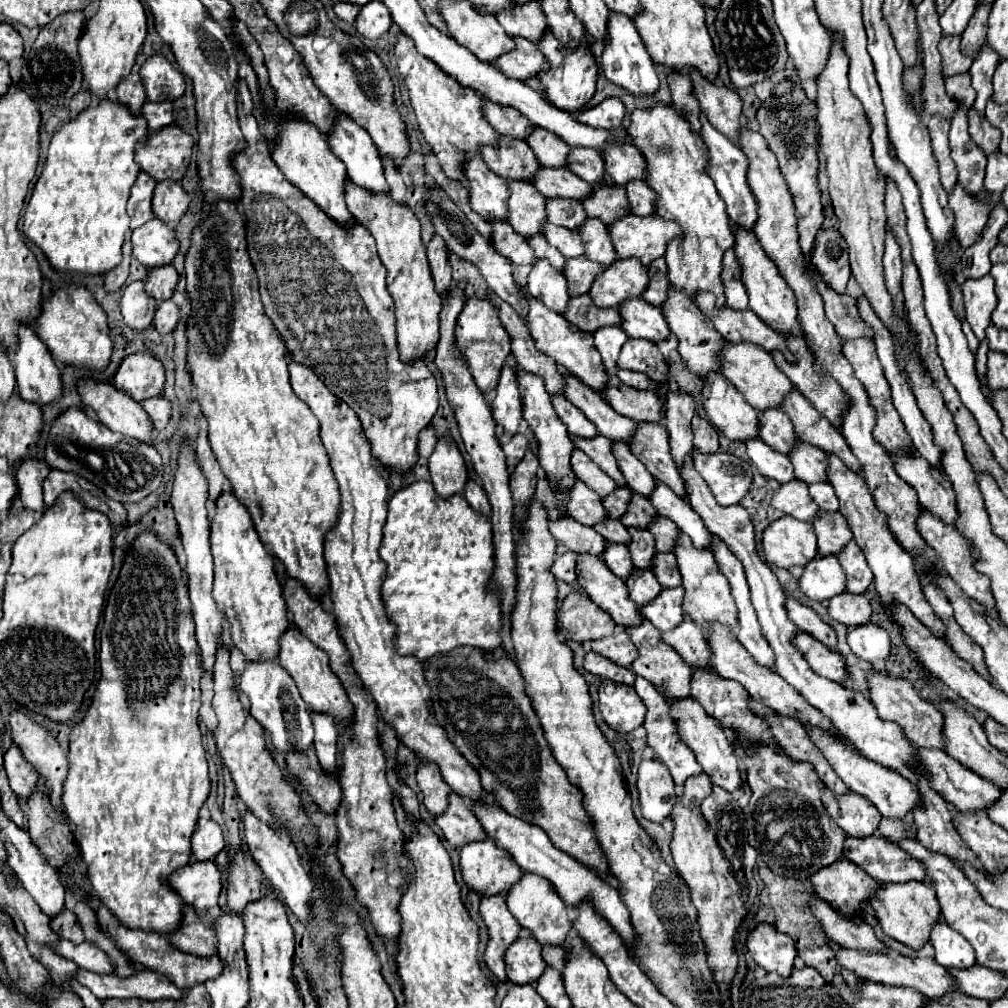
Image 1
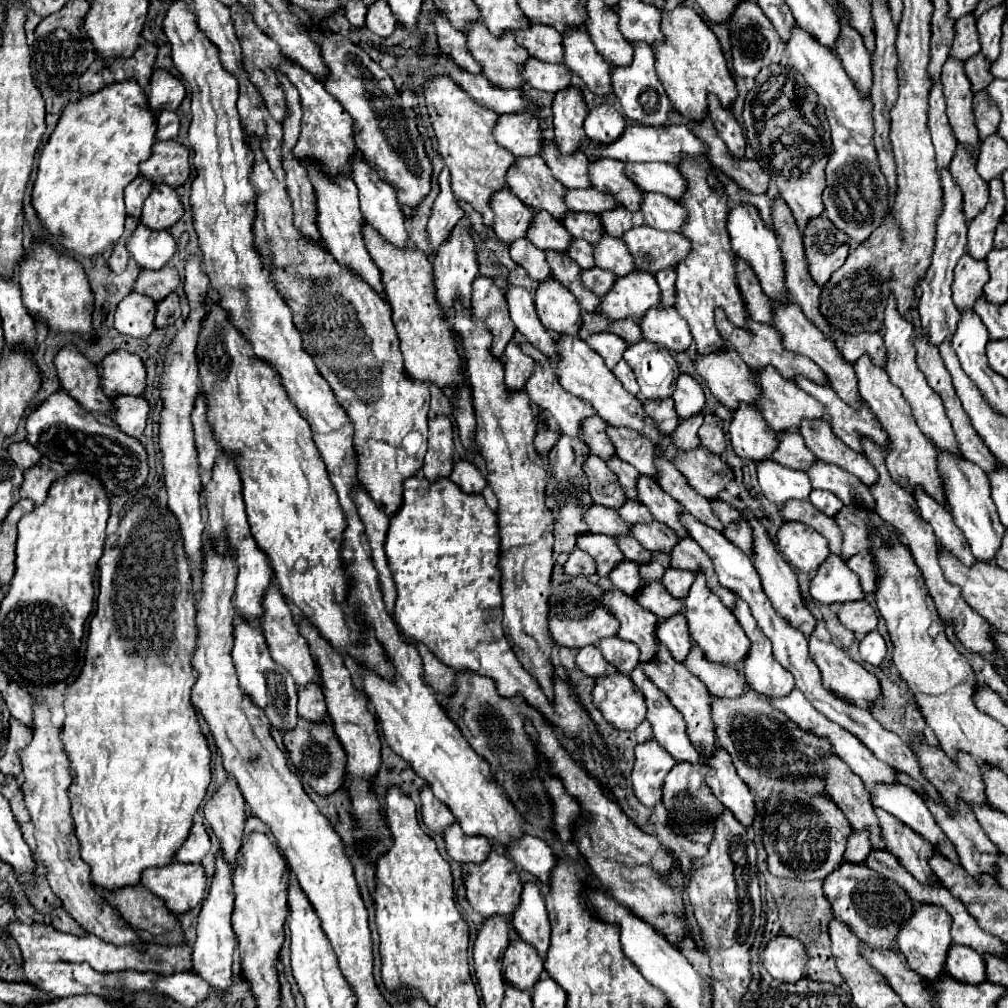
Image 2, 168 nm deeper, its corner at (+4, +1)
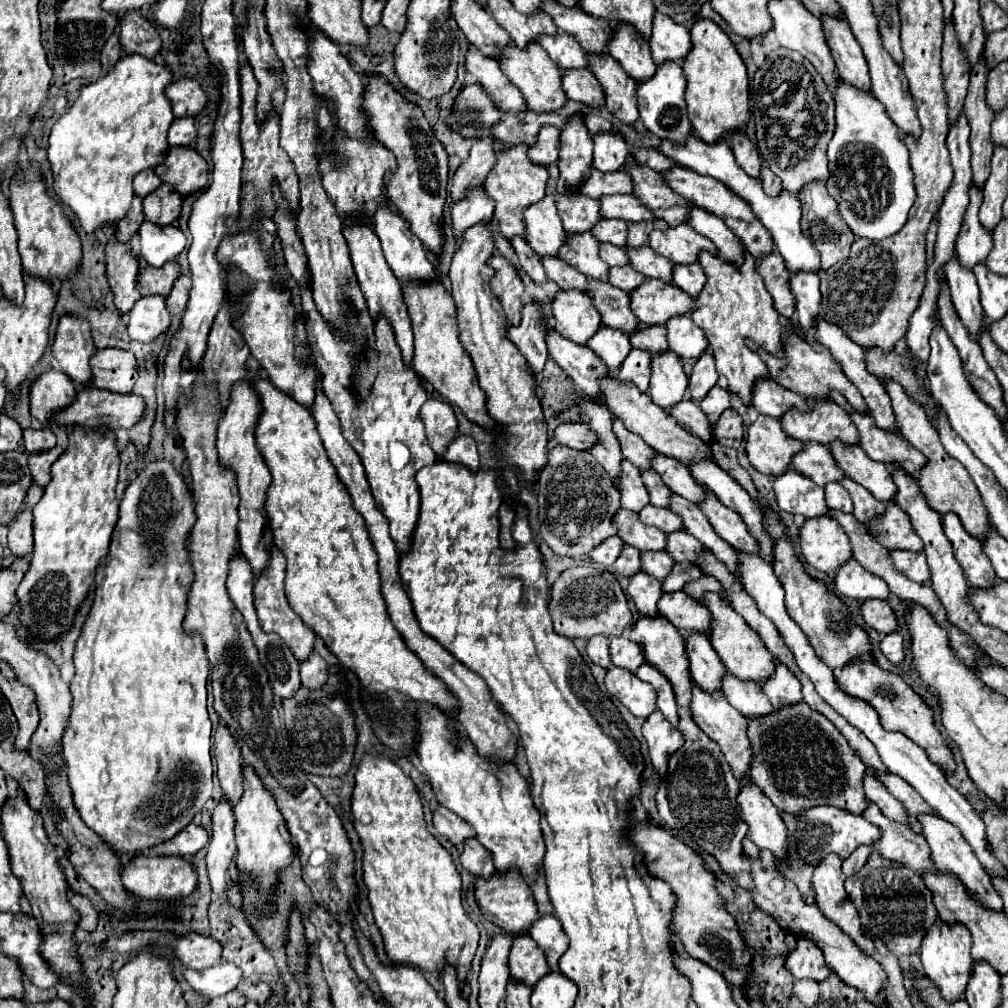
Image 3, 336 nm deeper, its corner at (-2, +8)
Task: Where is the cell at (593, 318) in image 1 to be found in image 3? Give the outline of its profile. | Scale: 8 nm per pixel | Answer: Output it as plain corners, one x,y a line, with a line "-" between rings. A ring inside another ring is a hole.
646,326
642,330
636,330
634,334
630,334
630,342
634,348
646,350
652,356
656,356
656,352
670,350
664,326

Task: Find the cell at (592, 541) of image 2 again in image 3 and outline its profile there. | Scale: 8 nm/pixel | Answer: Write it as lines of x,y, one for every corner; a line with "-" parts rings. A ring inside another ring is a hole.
624,546
622,550
622,556
616,560
614,564
614,572
616,574
622,574
626,578
632,578
636,572
642,570
642,564
640,564
640,550
638,548
632,548
632,546

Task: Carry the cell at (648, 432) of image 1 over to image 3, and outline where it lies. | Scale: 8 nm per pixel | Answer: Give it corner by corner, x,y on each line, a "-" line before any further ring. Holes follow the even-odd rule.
704,486
704,490
706,490
708,498
704,500
704,504
698,504
698,506
706,514
708,522
714,526
716,534
722,536
730,546
734,546
740,552
758,554
760,546
756,546
756,538
748,532
744,520
740,520
740,516
736,516
736,512
732,512
724,504
720,504
720,500
716,500
716,496
712,496
712,492
706,486

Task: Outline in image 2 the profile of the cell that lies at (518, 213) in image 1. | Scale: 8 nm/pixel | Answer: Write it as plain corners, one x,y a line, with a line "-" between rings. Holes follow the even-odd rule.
534,211
534,215
536,217
530,221
526,239
532,241
538,249
556,249
564,253
570,247
572,237
562,227
562,223
556,221
552,215
546,215
544,211

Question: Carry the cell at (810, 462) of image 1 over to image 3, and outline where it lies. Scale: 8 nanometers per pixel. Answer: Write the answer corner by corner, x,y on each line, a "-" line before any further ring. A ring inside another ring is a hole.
842,478
840,484
850,492
852,500
854,500
854,516
862,524
870,524
872,518
878,518
884,512
886,504
874,500
874,496
870,492
866,492
866,488
862,488
860,484
854,484
850,478

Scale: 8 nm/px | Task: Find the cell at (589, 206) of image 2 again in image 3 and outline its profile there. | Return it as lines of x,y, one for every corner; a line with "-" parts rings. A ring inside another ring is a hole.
604,196
600,198
604,218
622,218
626,222
644,222
654,220
650,208
646,208
636,196

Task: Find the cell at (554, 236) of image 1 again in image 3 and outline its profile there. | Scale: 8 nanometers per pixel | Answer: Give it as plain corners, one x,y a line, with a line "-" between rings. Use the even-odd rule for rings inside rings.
600,244
600,258
608,266
626,266
626,264
630,264
626,250
618,248
614,244

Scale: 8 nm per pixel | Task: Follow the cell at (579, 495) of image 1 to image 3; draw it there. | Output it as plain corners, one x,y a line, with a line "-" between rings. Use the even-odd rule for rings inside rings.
620,510
612,520
618,526
618,536
642,552
662,552
666,532
656,526
646,526
640,522
636,512

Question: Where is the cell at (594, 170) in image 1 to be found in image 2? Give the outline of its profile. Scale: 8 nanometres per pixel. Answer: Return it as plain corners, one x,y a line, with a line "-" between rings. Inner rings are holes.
590,159
590,183
598,191
606,191
620,205
636,211
642,201
642,191
624,175
624,163
616,159

